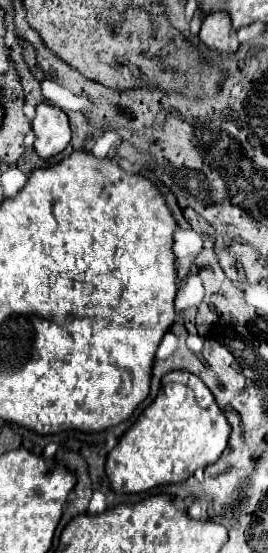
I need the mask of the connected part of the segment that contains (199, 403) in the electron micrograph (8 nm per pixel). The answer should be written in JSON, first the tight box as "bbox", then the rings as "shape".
{"bbox":[105,370,231,494],"shape":[[[173,370],[163,376],[159,396],[109,452],[105,472],[117,494],[139,494],[155,486],[185,482],[197,468],[215,464],[227,448],[231,426],[215,404],[211,390],[191,372]]]}

